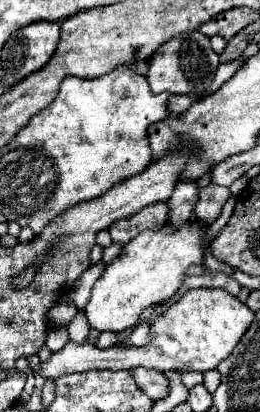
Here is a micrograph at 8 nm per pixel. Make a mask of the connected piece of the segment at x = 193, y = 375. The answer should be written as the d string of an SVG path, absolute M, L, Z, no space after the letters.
M172 371L176 373L186 388L190 391L194 385L202 383L202 373L196 373L196 371Z

